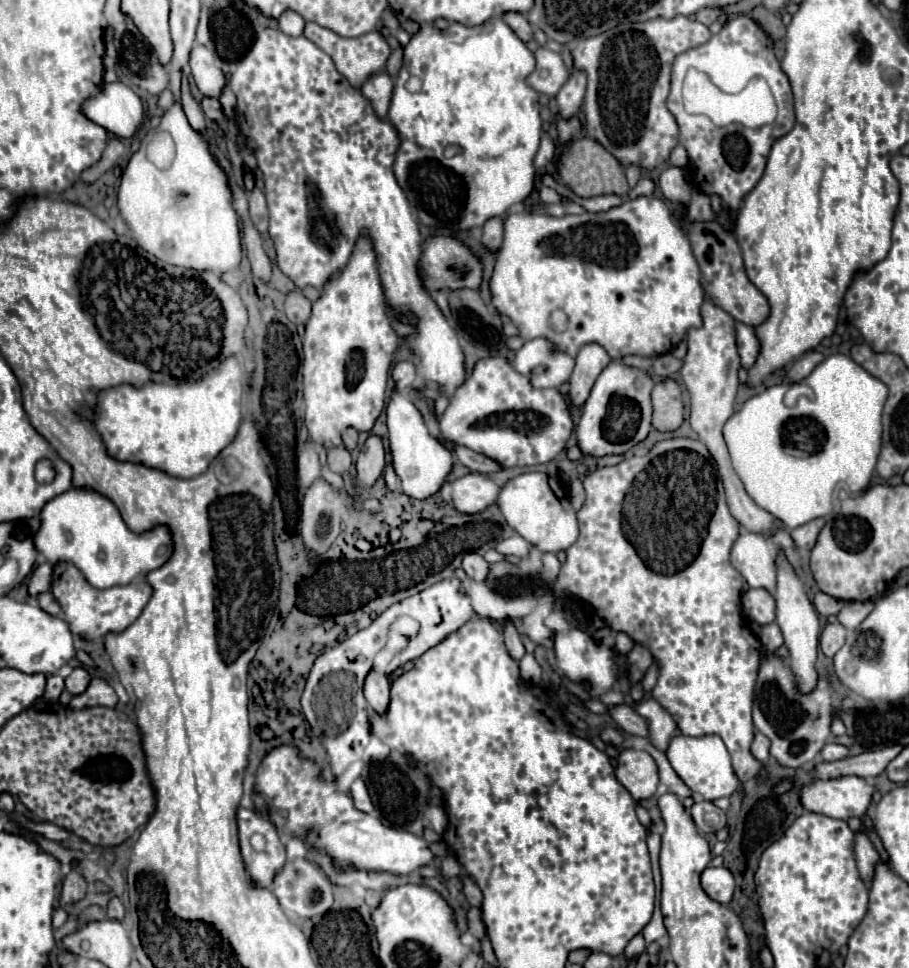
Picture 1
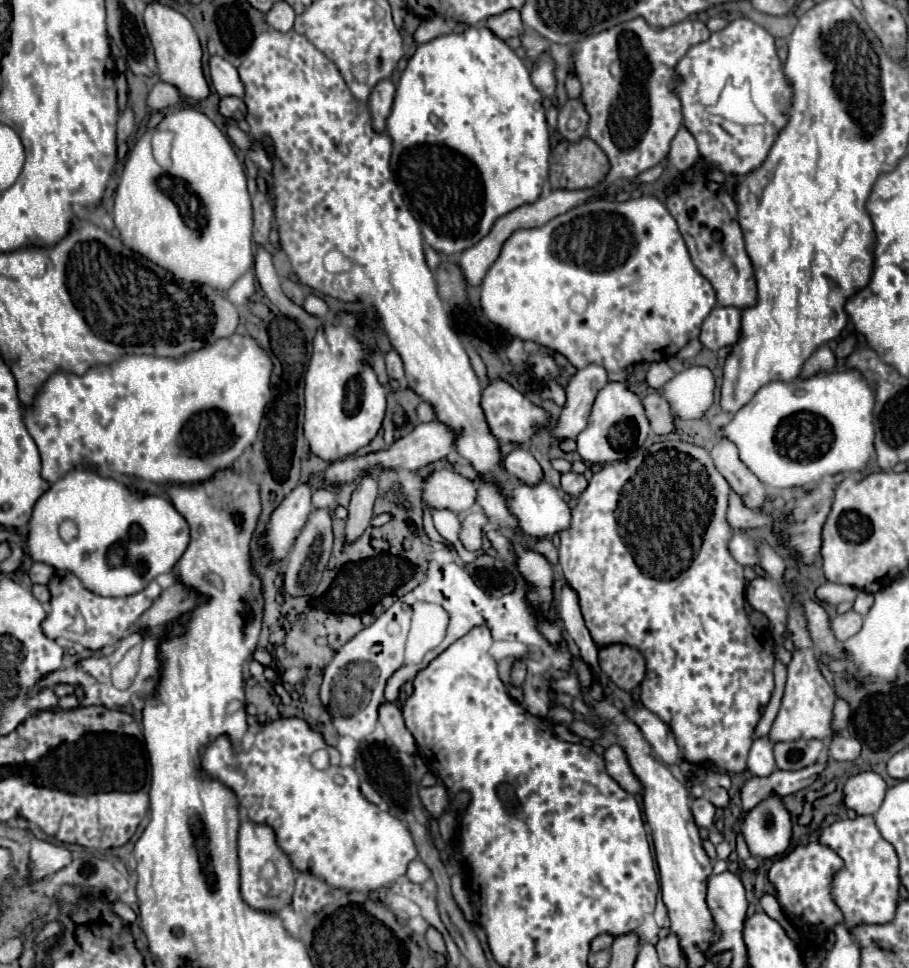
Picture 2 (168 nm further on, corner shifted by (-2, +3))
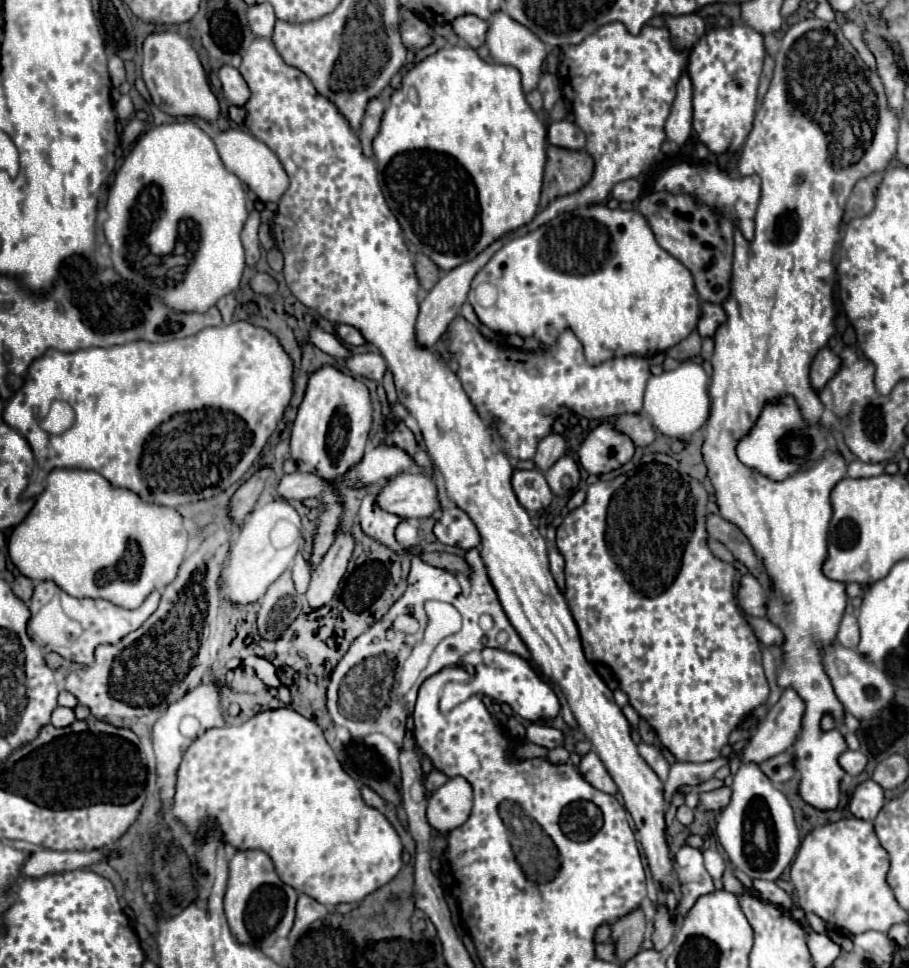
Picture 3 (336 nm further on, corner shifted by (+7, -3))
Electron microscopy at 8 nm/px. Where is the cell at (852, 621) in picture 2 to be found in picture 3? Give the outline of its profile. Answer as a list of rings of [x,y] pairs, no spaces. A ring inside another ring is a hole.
[[[844,614],[840,620],[840,628],[836,634],[836,642],[846,648],[856,648],[858,644],[858,622],[854,614]]]

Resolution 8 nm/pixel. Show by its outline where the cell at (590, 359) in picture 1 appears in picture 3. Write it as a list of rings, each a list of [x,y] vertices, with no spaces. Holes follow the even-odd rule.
[[[550,432],[538,442],[538,452],[534,456],[534,462],[540,470],[548,470],[558,458],[562,458],[566,452],[566,436]]]

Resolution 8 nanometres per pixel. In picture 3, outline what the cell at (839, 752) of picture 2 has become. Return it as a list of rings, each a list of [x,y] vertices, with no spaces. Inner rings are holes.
[[[846,750],[846,752],[842,752],[842,754],[838,756],[840,768],[842,768],[846,774],[850,774],[850,776],[860,774],[860,772],[864,770],[866,762],[868,762],[866,756],[864,756],[862,752],[854,752],[854,750]]]

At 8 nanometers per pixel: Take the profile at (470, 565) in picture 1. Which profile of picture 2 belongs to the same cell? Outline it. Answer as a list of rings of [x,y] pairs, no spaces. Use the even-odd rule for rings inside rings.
[[[471,512],[461,520],[459,540],[467,550],[479,550],[483,540],[483,526],[487,524],[487,516],[483,512]]]

